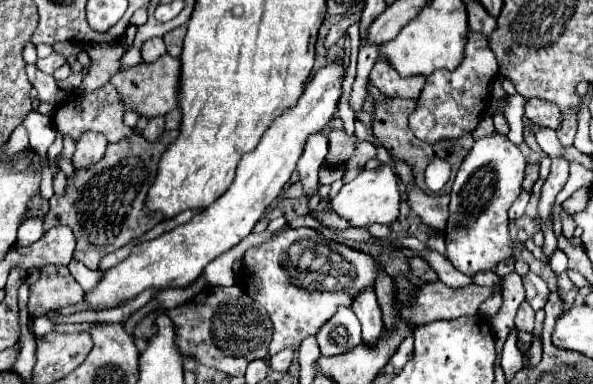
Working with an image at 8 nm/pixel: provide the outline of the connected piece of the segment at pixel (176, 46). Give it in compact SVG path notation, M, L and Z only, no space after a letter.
M182 24L182 26L174 28L172 32L164 34L164 42L166 42L166 48L168 48L170 56L180 58L180 54L182 54L182 40L186 36L186 30L188 30L188 24Z

